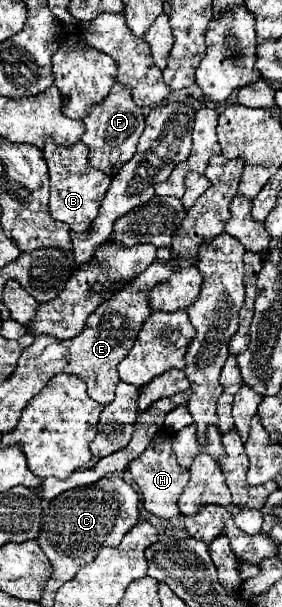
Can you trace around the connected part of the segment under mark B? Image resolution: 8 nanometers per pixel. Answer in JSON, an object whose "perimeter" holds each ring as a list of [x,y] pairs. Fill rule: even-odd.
{"perimeter":[[[48,140],[42,152],[50,172],[52,216],[60,222],[66,222],[74,232],[86,232],[98,216],[100,202],[108,190],[110,178],[88,164],[88,146],[84,142],[76,142],[74,146],[56,146],[52,140]]]}

